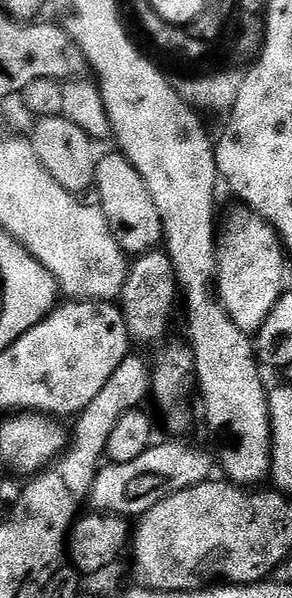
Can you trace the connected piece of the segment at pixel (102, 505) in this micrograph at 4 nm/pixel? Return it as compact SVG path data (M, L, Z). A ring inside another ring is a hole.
M156 442L146 450L146 454L134 458L134 462L105 463L94 478L90 497L91 507L96 507L93 509L100 514L139 518L146 510L158 506L158 502L190 486L203 484L209 479L214 472L214 456L211 451L209 452L203 452L202 449L195 448L192 444Z

